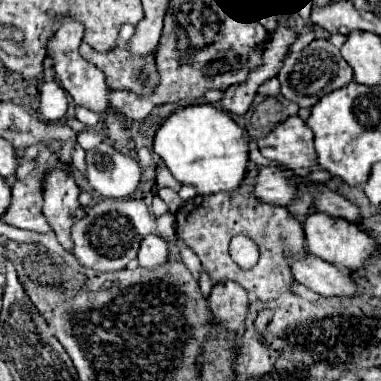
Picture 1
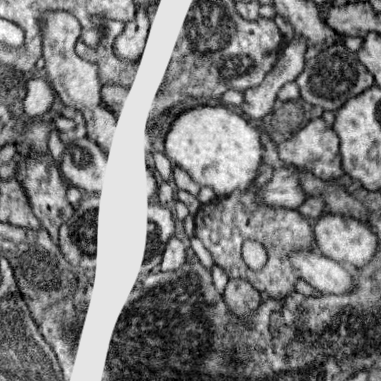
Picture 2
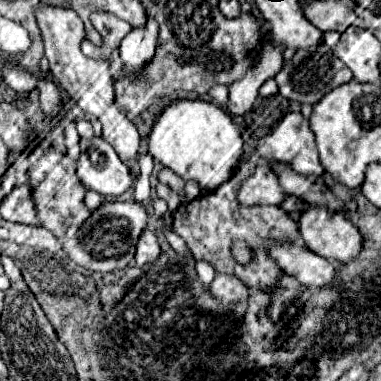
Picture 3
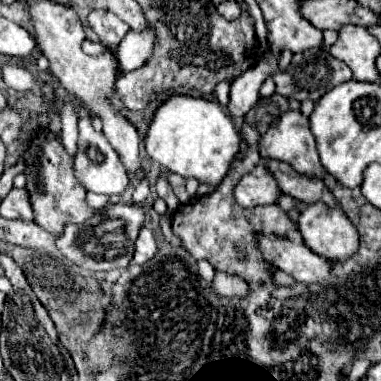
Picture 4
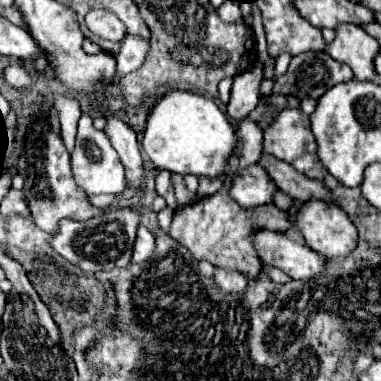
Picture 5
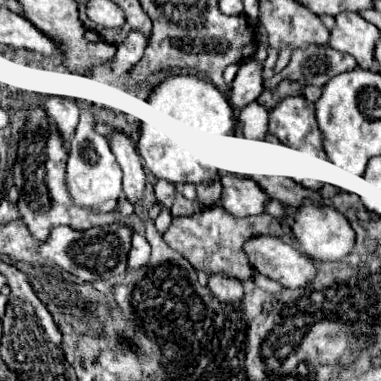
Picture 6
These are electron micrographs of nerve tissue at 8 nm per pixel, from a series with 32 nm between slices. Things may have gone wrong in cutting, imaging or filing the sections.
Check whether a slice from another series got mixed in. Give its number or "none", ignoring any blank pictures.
none

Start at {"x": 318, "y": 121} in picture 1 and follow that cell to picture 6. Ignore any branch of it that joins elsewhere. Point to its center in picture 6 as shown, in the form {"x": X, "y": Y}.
{"x": 357, "y": 118}

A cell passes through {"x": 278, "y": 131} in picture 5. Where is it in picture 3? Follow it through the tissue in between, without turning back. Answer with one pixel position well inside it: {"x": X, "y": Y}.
{"x": 291, "y": 142}

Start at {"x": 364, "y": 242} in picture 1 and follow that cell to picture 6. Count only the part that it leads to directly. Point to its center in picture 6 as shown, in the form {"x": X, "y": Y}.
{"x": 326, "y": 235}

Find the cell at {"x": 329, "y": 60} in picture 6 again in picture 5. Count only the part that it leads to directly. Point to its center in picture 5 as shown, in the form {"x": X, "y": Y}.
{"x": 312, "y": 74}

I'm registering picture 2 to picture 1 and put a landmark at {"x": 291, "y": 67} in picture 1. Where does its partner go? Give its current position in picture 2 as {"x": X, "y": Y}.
{"x": 311, "y": 71}

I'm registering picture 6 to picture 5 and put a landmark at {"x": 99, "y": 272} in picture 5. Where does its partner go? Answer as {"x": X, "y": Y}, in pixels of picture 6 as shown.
{"x": 97, "y": 280}

